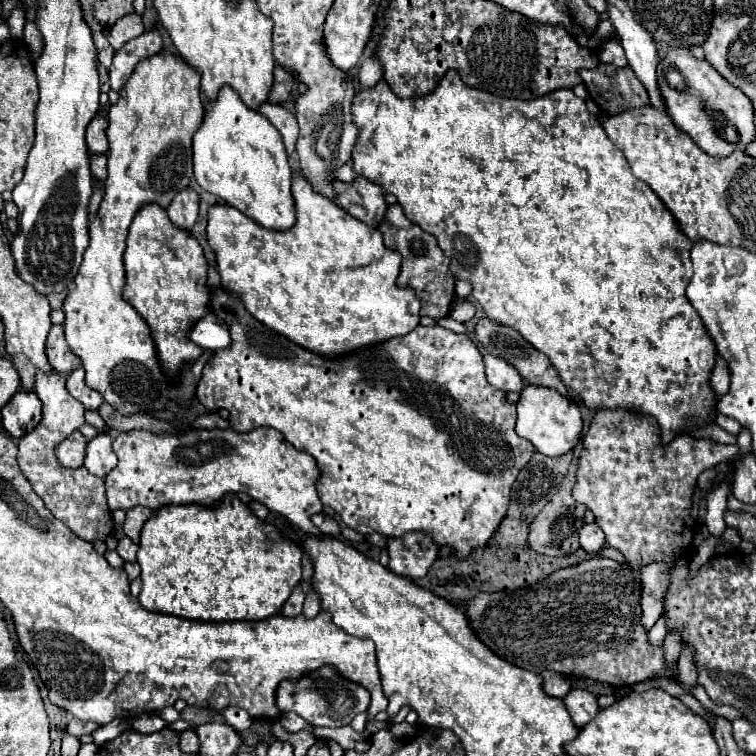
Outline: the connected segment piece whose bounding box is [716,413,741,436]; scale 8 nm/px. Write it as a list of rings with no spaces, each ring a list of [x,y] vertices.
[[[720,413],[717,416],[718,417],[716,418],[716,423],[718,426],[735,436],[740,433],[741,425],[735,419],[727,417]]]

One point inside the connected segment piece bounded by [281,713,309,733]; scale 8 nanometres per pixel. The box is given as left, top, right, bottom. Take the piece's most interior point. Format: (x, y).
(293, 723)

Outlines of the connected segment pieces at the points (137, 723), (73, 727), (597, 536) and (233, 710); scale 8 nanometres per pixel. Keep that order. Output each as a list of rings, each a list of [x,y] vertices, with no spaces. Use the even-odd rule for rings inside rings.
[[[149,713],[149,715],[139,715],[133,721],[133,729],[139,733],[155,733],[161,731],[167,723],[157,715],[157,713]]]
[[[71,719],[71,721],[69,721],[69,725],[67,725],[67,731],[69,731],[69,733],[73,733],[73,735],[77,735],[77,737],[81,737],[81,735],[85,735],[85,733],[93,733],[97,727],[99,727],[99,725],[97,725],[97,723],[93,723],[93,721],[79,721],[79,719]]]
[[[585,523],[579,531],[579,541],[587,553],[597,553],[605,543],[605,535],[601,527],[597,527],[597,523],[591,523],[591,525]]]
[[[227,707],[223,711],[223,717],[227,719],[227,723],[231,727],[235,727],[237,731],[243,731],[243,729],[249,729],[251,727],[251,717],[245,709],[239,709],[239,707]]]

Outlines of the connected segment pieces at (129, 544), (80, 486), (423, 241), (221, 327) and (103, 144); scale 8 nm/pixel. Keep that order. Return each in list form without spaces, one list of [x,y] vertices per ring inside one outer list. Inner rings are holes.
[[[123,537],[123,539],[119,541],[119,545],[117,545],[115,551],[117,551],[125,561],[135,561],[135,559],[137,559],[137,557],[135,557],[135,555],[137,555],[137,549],[139,549],[139,547],[137,547],[129,537]]]
[[[51,369],[49,373],[39,371],[35,375],[33,389],[43,401],[43,419],[31,433],[21,437],[17,461],[25,477],[33,483],[37,495],[45,501],[45,507],[59,521],[63,521],[73,533],[77,533],[85,541],[95,541],[95,539],[105,541],[113,533],[113,519],[107,507],[103,479],[91,475],[89,471],[85,471],[85,467],[67,469],[55,457],[55,447],[85,423],[83,419],[85,407],[69,395],[69,391],[65,389],[65,379],[67,377],[55,369]]]
[[[391,205],[387,209],[385,221],[377,227],[385,239],[385,245],[397,249],[403,255],[401,273],[397,283],[401,287],[413,287],[421,301],[421,315],[429,315],[433,319],[441,319],[449,313],[451,303],[455,301],[455,277],[449,271],[449,259],[439,249],[433,235],[425,233],[417,223],[411,223],[399,205]]]
[[[213,313],[201,317],[193,329],[189,331],[189,339],[193,343],[197,343],[203,349],[225,349],[231,345],[231,337],[229,337],[229,327]]]
[[[97,113],[93,117],[93,121],[87,127],[87,145],[89,145],[89,153],[99,155],[99,153],[107,153],[109,149],[109,141],[107,141],[107,115]]]

